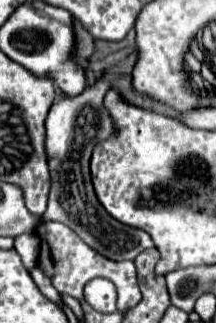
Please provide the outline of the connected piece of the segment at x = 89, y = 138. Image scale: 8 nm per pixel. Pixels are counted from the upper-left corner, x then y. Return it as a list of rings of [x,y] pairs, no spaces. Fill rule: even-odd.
[[[136,52],[128,60],[124,60],[120,66],[110,68],[102,82],[96,82],[94,86],[84,90],[80,96],[54,102],[46,118],[46,156],[48,156],[52,188],[50,188],[48,208],[42,220],[56,220],[70,226],[92,250],[96,250],[98,254],[114,262],[126,260],[126,252],[130,252],[130,246],[136,246],[136,242],[150,240],[150,236],[144,230],[136,230],[136,240],[134,240],[134,228],[114,220],[102,208],[92,188],[88,164],[90,164],[94,144],[102,142],[114,130],[112,120],[106,114],[106,108],[102,106],[102,98],[108,92],[110,82],[116,78],[116,74],[130,76],[134,62],[136,62]]]

